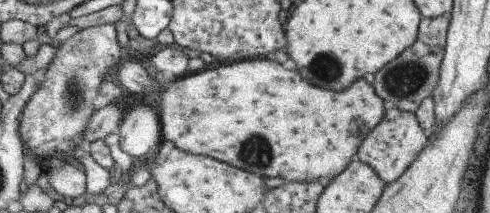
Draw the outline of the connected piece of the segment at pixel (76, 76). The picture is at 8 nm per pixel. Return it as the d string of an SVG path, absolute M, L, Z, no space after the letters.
M99 26L77 32L67 42L61 42L61 48L55 50L53 62L47 66L41 88L25 108L23 120L21 120L21 138L25 144L25 150L31 152L31 158L39 164L45 164L47 168L41 168L41 172L49 178L49 172L55 172L59 168L65 168L69 162L65 156L73 156L77 148L89 148L87 146L87 130L91 126L91 120L97 114L97 100L101 94L97 92L103 84L105 76L121 62L121 46L119 46L119 28L117 26Z

